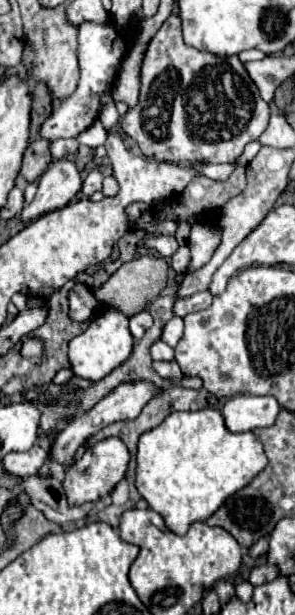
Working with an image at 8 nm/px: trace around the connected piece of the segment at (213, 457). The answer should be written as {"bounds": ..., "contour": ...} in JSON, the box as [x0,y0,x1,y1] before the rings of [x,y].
{"bounds":[135,408,267,534],"contour":[[[203,408],[197,412],[173,412],[157,428],[145,432],[139,438],[135,486],[147,500],[149,508],[165,520],[165,526],[171,532],[185,534],[193,522],[205,522],[231,494],[245,488],[261,470],[265,470],[265,466],[267,456],[263,452],[261,440],[253,432],[229,432],[219,410]]]}

